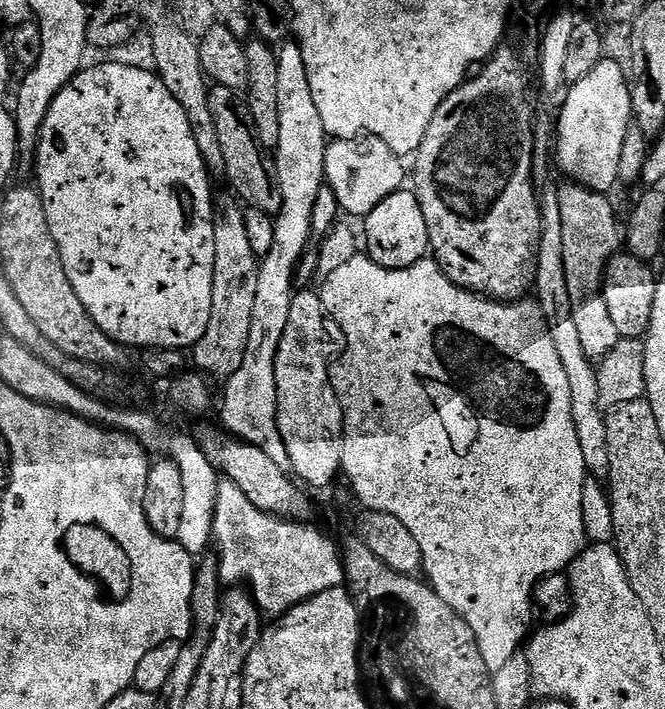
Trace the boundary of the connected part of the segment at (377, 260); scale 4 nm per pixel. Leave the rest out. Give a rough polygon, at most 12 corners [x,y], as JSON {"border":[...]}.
{"border":[[415,191],[363,217],[368,259],[387,272],[429,255]]}

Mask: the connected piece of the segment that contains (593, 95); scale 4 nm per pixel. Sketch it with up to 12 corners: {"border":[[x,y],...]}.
{"border":[[611,58],[568,88],[554,164],[599,194],[618,184],[632,119]]}

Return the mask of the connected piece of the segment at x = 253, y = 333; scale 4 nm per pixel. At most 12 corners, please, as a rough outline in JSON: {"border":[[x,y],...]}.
{"border":[[300,45],[278,62],[280,211],[246,358],[223,385],[228,436],[268,450],[274,362],[313,239],[329,146]]}

